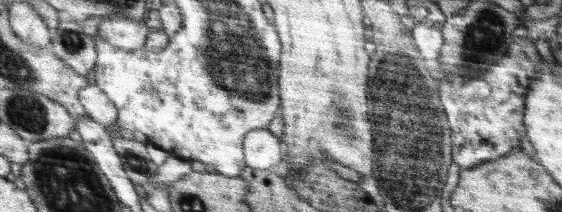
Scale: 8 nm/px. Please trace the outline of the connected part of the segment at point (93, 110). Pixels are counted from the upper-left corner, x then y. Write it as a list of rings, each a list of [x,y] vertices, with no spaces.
[[[88,85],[79,93],[80,104],[88,112],[90,120],[109,128],[118,122],[117,108],[97,85]]]

